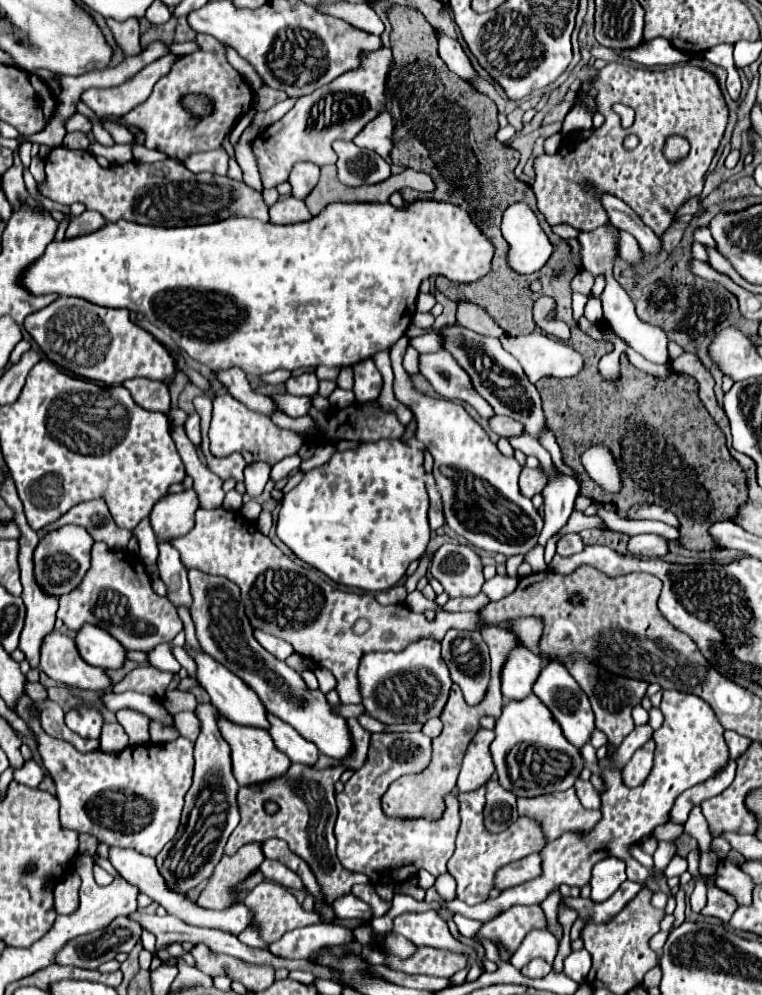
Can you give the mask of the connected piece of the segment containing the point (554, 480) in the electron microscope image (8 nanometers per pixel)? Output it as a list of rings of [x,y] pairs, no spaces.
[[[560,469],[546,471],[548,479],[546,487],[542,489],[544,497],[544,529],[538,537],[538,545],[546,545],[546,541],[566,525],[570,517],[570,501],[575,501],[579,495],[579,484],[574,477],[564,475]]]

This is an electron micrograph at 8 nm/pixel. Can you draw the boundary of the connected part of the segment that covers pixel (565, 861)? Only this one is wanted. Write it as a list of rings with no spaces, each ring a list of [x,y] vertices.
[[[666,689],[660,709],[664,709],[664,723],[658,731],[654,731],[654,741],[656,741],[654,769],[650,771],[646,783],[630,789],[622,783],[622,775],[618,769],[604,769],[604,773],[600,773],[604,785],[604,791],[600,793],[602,819],[596,823],[594,831],[586,831],[586,833],[570,831],[554,839],[550,845],[546,845],[546,849],[542,851],[544,873],[538,879],[532,879],[518,887],[504,889],[500,897],[488,899],[486,903],[474,907],[468,907],[460,899],[456,899],[448,905],[448,909],[452,913],[460,913],[468,919],[476,919],[484,923],[494,919],[500,911],[510,909],[512,905],[540,905],[560,885],[574,885],[574,887],[588,885],[592,877],[592,867],[606,857],[622,859],[626,863],[629,880],[645,883],[650,876],[650,869],[640,865],[630,855],[630,845],[638,845],[644,837],[654,833],[654,827],[664,825],[670,819],[670,809],[674,805],[674,799],[682,791],[714,777],[730,761],[728,745],[724,739],[724,727],[720,725],[712,707],[704,699],[700,699],[698,695]]]

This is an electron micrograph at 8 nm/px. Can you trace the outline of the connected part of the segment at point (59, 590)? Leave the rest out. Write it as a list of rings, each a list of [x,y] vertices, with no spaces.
[[[64,525],[56,531],[50,531],[46,537],[40,539],[36,551],[34,551],[34,579],[38,587],[46,595],[62,597],[74,587],[78,587],[90,569],[90,549],[92,549],[92,537],[90,533],[80,525]]]

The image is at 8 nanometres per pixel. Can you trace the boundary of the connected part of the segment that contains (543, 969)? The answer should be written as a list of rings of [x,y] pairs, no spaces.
[[[532,959],[524,969],[522,969],[522,973],[526,975],[526,977],[532,977],[532,979],[540,979],[540,977],[546,977],[548,973],[552,971],[552,963],[546,963],[544,959]]]

